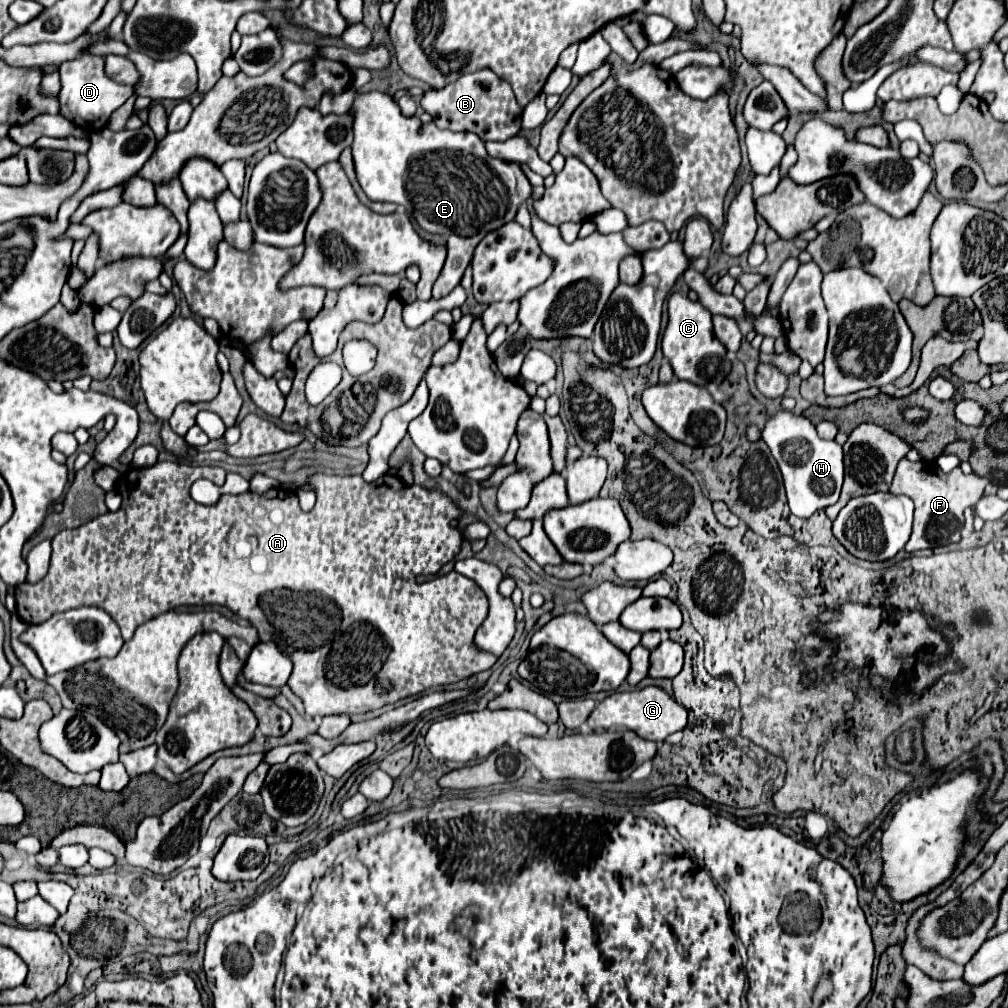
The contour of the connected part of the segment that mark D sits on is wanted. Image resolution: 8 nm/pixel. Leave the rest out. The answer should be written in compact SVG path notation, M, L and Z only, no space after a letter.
M82 54L76 60L62 62L58 72L60 72L60 84L62 84L60 94L58 94L60 114L64 118L68 118L70 122L86 124L86 128L98 128L98 124L100 124L100 128L104 128L110 120L110 114L132 96L132 86L118 84L104 74L102 56Z

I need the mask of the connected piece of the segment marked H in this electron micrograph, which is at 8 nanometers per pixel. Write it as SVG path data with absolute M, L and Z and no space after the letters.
M778 410L774 416L770 416L762 428L762 440L768 444L774 460L778 462L778 468L782 472L784 490L788 498L788 508L798 518L810 518L816 510L826 508L830 504L838 502L840 486L844 478L844 464L842 464L842 446L834 440L822 440L816 434L816 426L802 414L794 414L788 410Z

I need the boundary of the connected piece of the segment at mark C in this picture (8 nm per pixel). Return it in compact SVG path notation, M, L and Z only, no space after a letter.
M672 292L668 298L668 326L662 336L662 354L670 360L674 376L680 380L704 386L706 382L720 384L732 364L726 358L726 348L712 336L712 314L688 296Z

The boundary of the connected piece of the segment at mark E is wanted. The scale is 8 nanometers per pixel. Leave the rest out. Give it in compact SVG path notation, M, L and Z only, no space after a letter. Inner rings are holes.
M356 92L356 100L348 110L354 118L354 142L352 142L352 158L358 184L366 192L370 200L378 202L394 202L402 204L408 214L416 218L422 230L438 234L438 236L474 236L488 234L498 230L502 224L514 220L516 210L524 204L532 186L522 172L522 168L514 162L504 162L488 156L484 148L484 140L480 140L472 132L450 132L436 128L434 122L422 124L416 116L402 116L396 100L390 94L382 92ZM448 174L450 182L444 180L440 186L440 176Z

